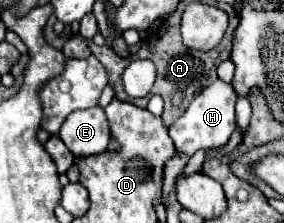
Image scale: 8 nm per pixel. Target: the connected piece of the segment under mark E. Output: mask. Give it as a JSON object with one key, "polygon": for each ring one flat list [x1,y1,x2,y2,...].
{"polygon":[[102,107,70,113,58,135,76,157,98,155,110,143,110,127]]}

